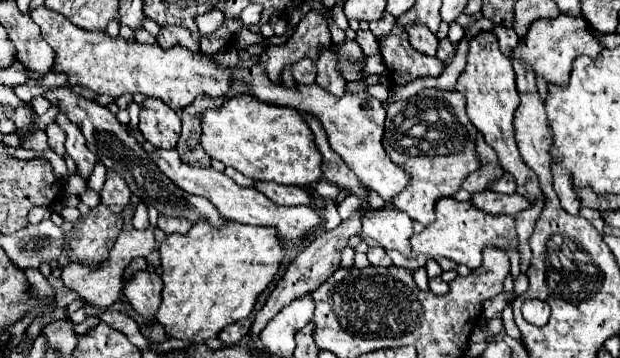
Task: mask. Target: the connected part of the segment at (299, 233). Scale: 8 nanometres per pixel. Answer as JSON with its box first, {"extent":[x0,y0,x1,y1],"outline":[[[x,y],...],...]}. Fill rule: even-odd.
{"extent":[148,150,322,244],"outline":[[[150,150],[148,156],[156,162],[156,166],[184,192],[194,194],[194,196],[202,196],[206,200],[210,200],[224,218],[236,220],[240,224],[250,224],[250,226],[274,226],[280,234],[280,238],[290,244],[300,244],[304,240],[306,234],[310,232],[318,232],[322,228],[322,218],[320,214],[310,208],[310,206],[280,206],[274,204],[272,200],[268,200],[264,194],[260,194],[254,188],[242,188],[238,186],[234,180],[230,180],[224,172],[218,172],[214,168],[194,168],[188,166],[180,160],[176,150]]]}

